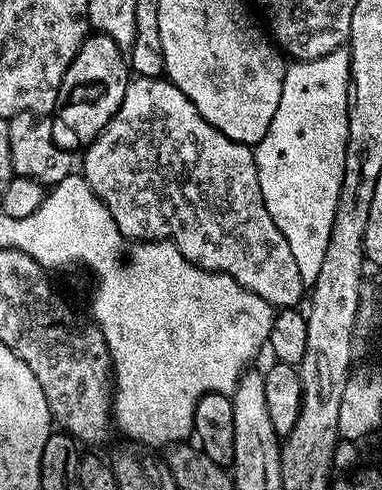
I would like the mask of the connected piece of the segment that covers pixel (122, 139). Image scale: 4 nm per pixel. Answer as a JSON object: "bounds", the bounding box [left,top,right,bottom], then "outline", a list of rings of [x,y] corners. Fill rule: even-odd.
{"bounds":[82,77,306,308],"outline":[[[133,77],[120,111],[109,120],[108,127],[100,135],[91,139],[89,146],[92,147],[84,154],[82,176],[107,204],[110,216],[114,216],[114,224],[118,224],[125,239],[141,242],[170,240],[195,266],[238,280],[242,288],[262,296],[262,300],[272,306],[296,308],[301,305],[306,294],[302,272],[298,272],[286,236],[278,232],[278,224],[274,224],[270,212],[266,212],[253,147],[222,136],[222,132],[203,118],[195,104],[175,84],[163,77]]]}

